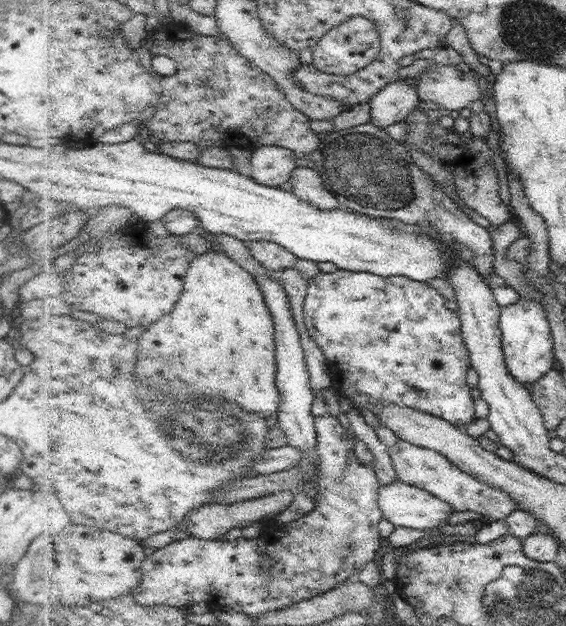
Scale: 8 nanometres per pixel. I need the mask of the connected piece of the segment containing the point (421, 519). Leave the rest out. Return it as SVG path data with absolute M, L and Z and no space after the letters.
M399 477L391 484L381 483L379 499L385 517L397 527L411 527L414 529L428 529L438 527L443 523L451 523L454 511L454 505L438 497L431 491L416 487L414 484L406 483Z

